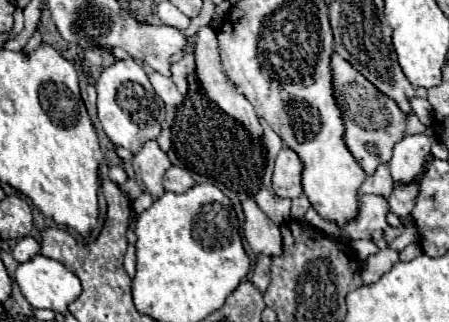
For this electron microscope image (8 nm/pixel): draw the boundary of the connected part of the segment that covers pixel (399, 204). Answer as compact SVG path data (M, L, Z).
M411 182L411 184L397 184L389 196L389 206L391 212L397 216L407 216L417 200L419 194L419 182Z

